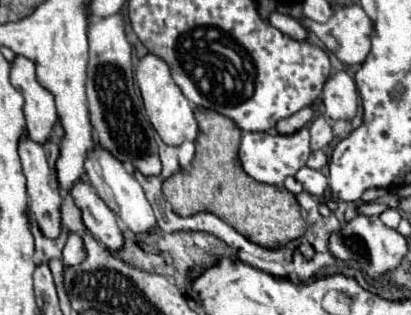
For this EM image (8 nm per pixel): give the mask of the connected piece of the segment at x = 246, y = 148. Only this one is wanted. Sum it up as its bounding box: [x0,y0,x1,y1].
[238,129,310,185]

